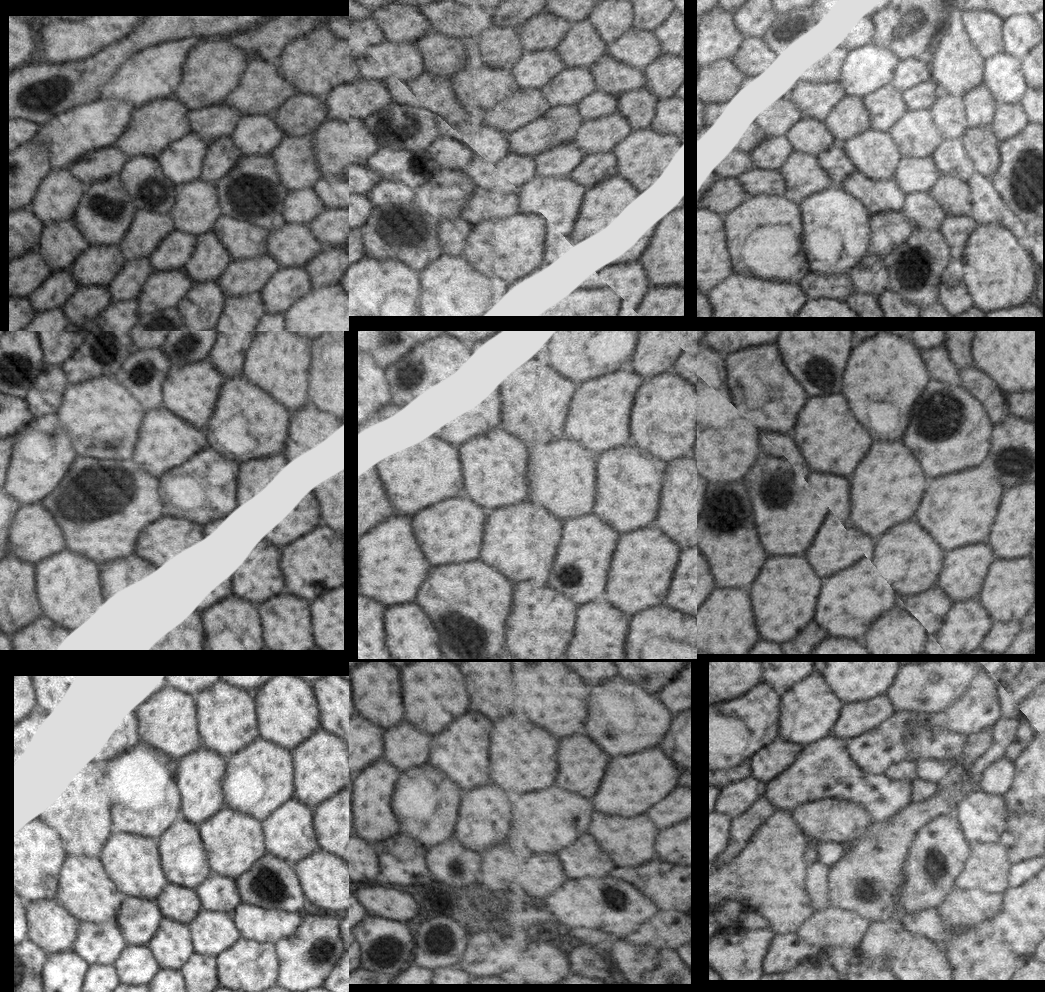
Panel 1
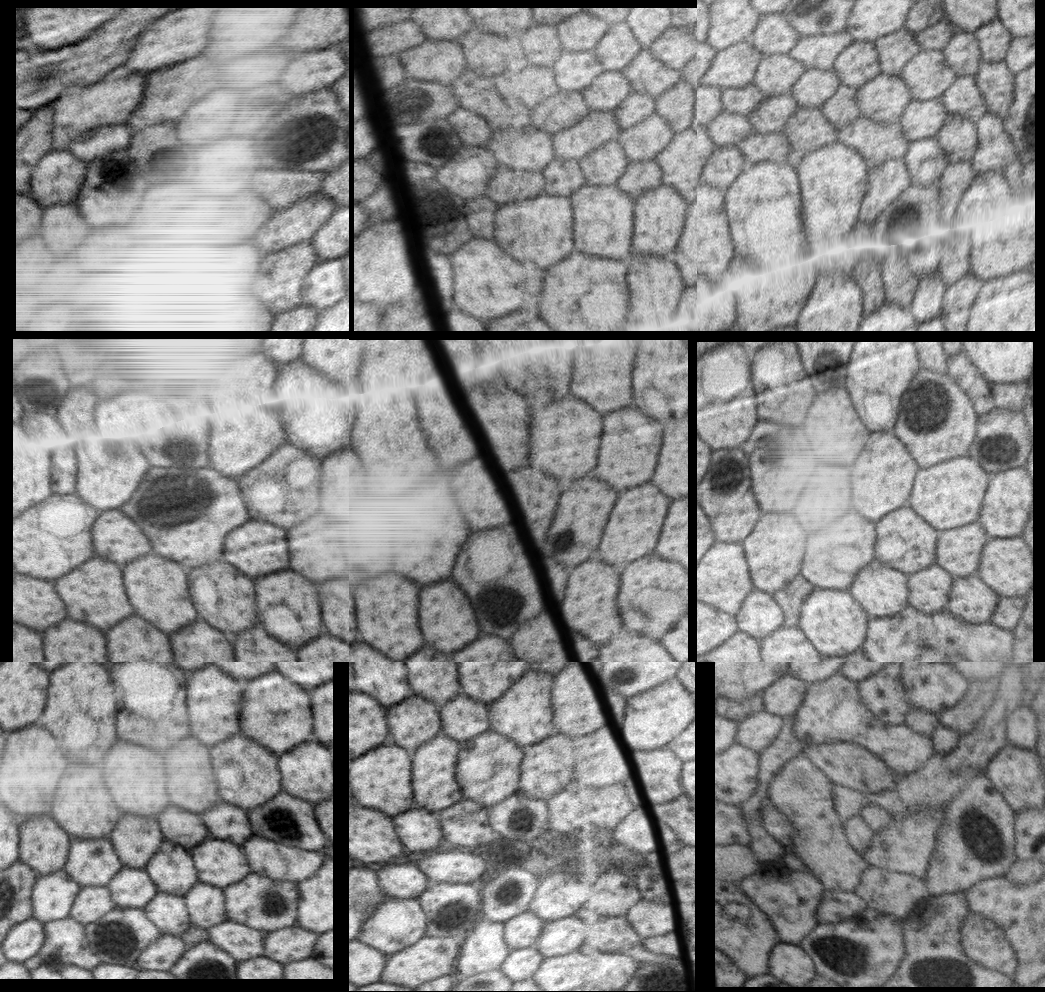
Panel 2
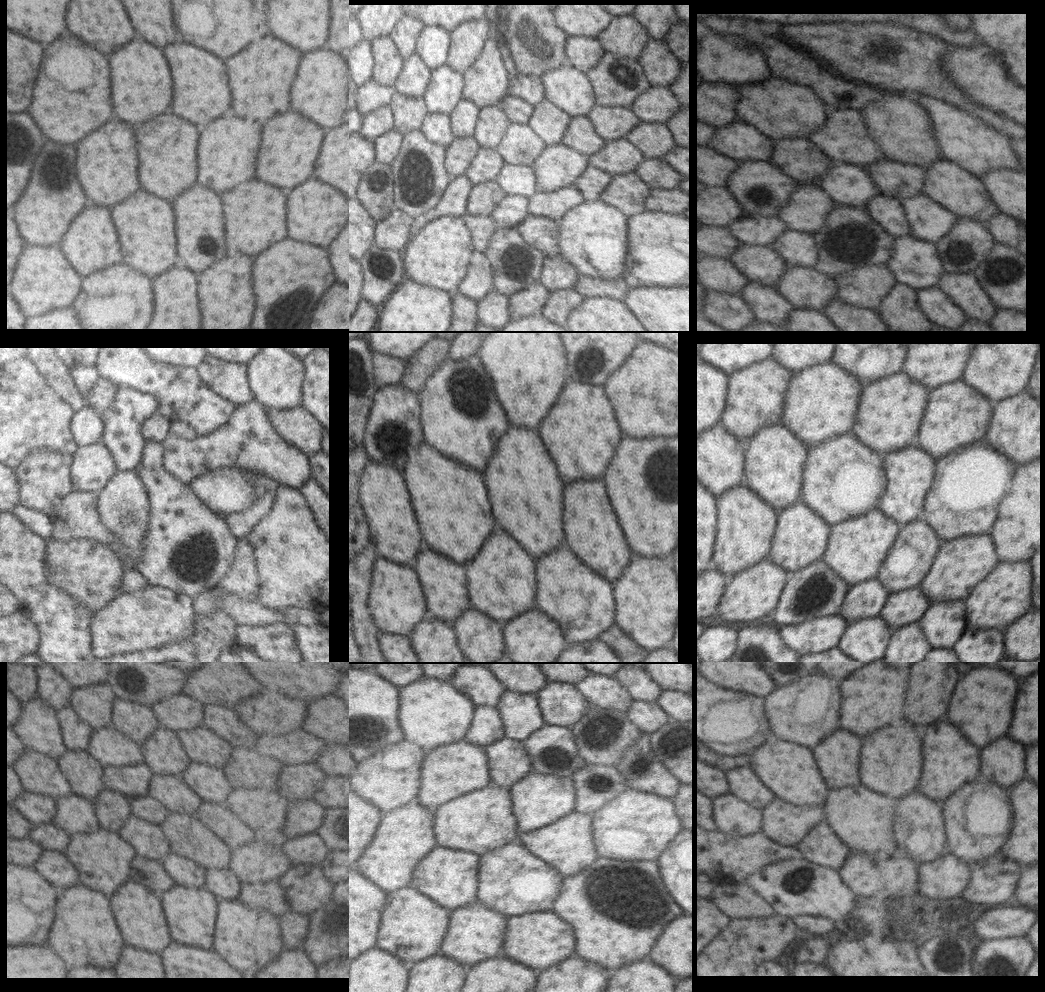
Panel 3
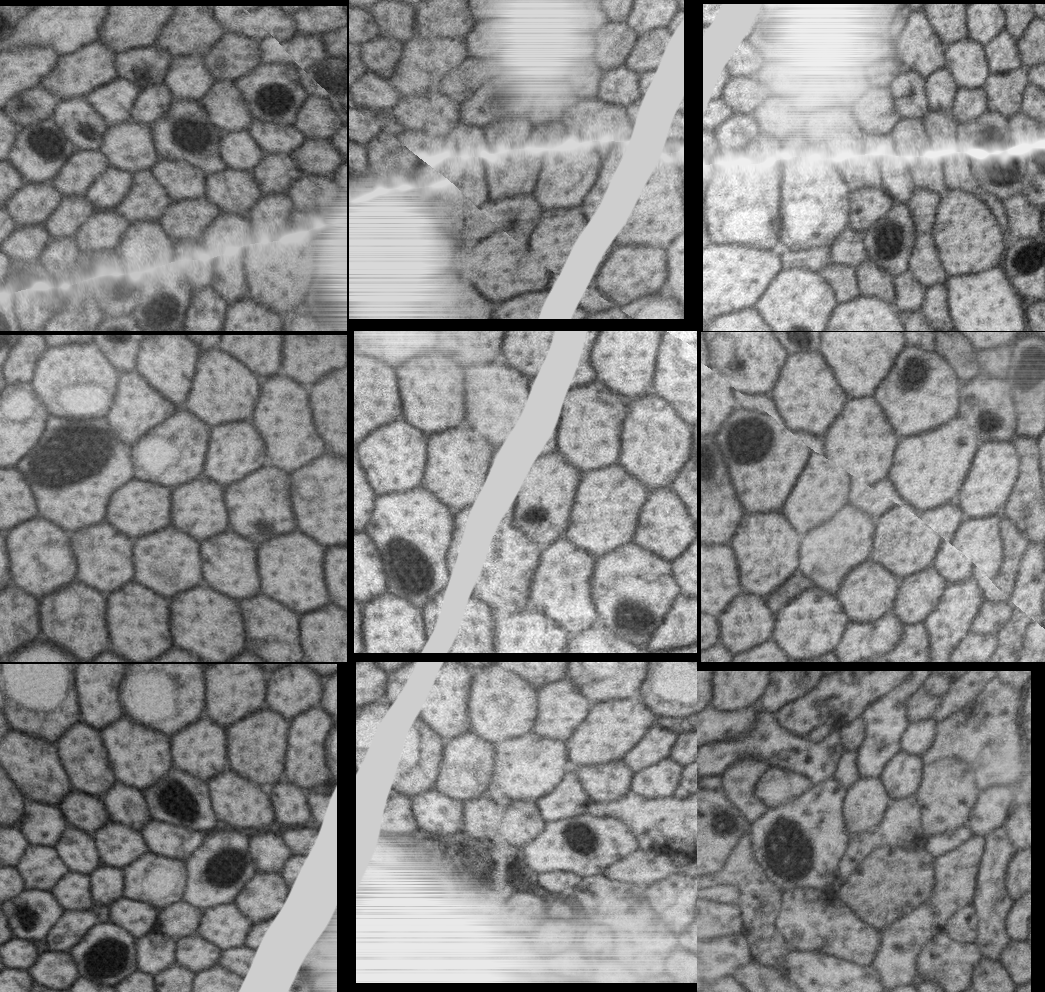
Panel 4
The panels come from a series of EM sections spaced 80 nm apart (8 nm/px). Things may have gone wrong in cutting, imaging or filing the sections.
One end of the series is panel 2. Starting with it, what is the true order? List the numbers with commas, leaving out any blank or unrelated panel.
2, 1, 3, 4

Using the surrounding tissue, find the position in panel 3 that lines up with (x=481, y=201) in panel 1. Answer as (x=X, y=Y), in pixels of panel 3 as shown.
(x=270, y=889)

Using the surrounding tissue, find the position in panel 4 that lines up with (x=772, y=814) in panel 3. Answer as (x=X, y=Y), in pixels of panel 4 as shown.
(x=622, y=774)

